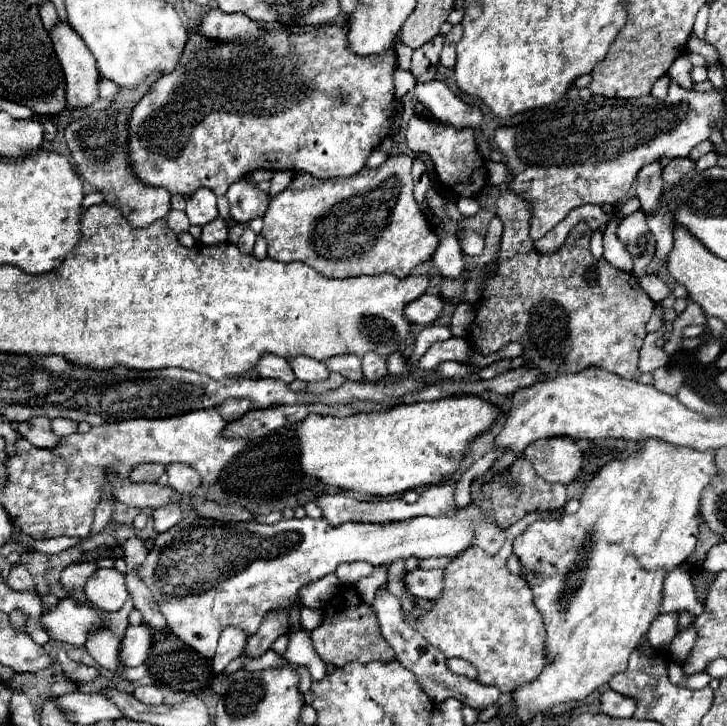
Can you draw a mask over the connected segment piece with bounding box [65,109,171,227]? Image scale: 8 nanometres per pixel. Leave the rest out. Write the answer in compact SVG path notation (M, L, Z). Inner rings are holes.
M131 109L121 113L115 111L95 111L69 123L65 129L67 147L77 163L77 171L87 183L91 183L99 193L105 195L105 203L117 207L133 227L149 227L157 219L165 219L171 211L171 193L163 187L143 185L133 177L127 159L127 119Z

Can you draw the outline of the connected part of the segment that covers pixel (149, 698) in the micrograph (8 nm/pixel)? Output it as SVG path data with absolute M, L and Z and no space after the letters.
M141 685L141 687L137 687L135 689L135 693L133 693L139 701L143 701L143 703L149 703L149 705L159 705L161 703L161 699L163 699L163 693L161 693L161 689L157 689L157 687L153 687L153 685Z

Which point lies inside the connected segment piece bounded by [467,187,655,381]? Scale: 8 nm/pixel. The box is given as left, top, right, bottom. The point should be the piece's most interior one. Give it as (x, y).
(570, 310)

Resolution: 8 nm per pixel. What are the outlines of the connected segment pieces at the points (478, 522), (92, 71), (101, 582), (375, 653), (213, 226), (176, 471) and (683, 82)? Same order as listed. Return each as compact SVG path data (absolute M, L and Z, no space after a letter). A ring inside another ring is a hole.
M477 505L459 509L455 517L413 517L395 523L343 523L337 527L329 525L325 519L311 519L311 517L303 517L303 519L291 517L291 519L281 519L273 525L261 525L261 523L235 523L235 521L225 523L225 521L187 515L153 541L153 549L149 551L145 563L141 565L139 577L143 577L149 589L153 591L155 603L159 605L161 615L167 619L171 633L177 635L185 645L199 651L203 657L211 659L215 655L217 639L225 627L237 627L245 635L257 633L263 617L269 611L289 613L293 605L301 603L299 589L329 573L335 573L339 563L367 561L371 565L381 565L381 563L393 563L399 557L409 559L411 555L419 559L445 557L445 555L451 557L475 545L485 549L487 555L495 555L503 547L503 541L505 541L505 529L483 517Z
M59 23L53 29L51 39L65 73L67 107L85 109L93 105L99 99L99 71L95 57L67 23Z
M97 569L89 577L85 593L97 607L105 611L119 611L127 599L125 577L117 569Z
M341 585L339 591L323 607L323 623L311 633L317 655L335 667L343 667L351 661L391 661L395 659L393 649L383 641L377 617L373 609L361 599L353 585Z
M215 217L211 223L203 227L203 235L201 235L203 245L219 245L225 241L227 241L227 225L221 217Z
M179 463L169 465L167 475L169 475L169 485L183 497L191 495L199 485L199 475L195 473L195 469L189 469L189 465L179 465Z
M687 55L679 57L679 59L671 65L671 69L669 69L671 81L675 81L679 87L683 87L683 89L687 89L687 91L693 91L695 81L691 79L691 67L693 67L693 65L689 63Z

